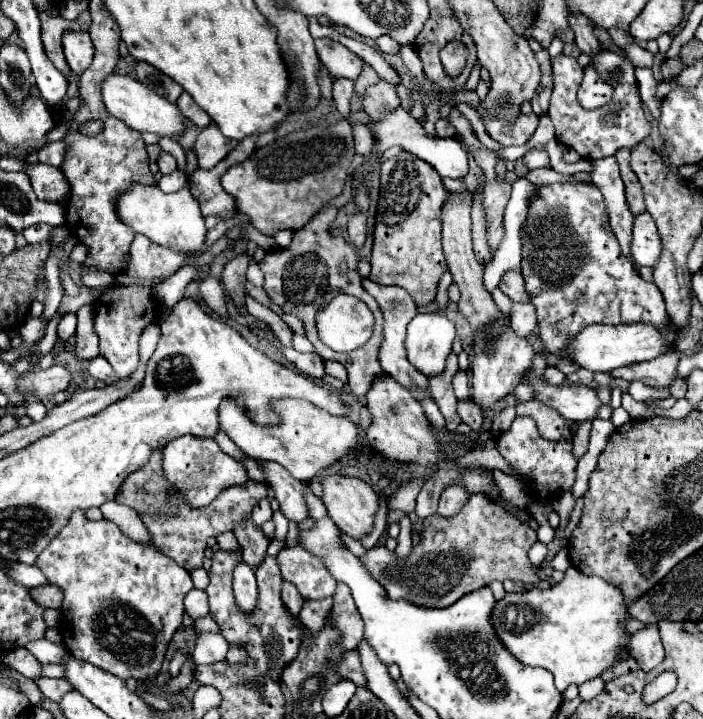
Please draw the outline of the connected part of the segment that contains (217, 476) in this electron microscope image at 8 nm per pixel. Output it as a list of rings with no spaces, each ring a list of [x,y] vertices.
[[[182,435],[164,447],[164,473],[168,477],[168,483],[180,489],[192,507],[204,507],[216,499],[220,489],[248,481],[246,469],[240,461],[226,455],[214,439],[194,435]]]

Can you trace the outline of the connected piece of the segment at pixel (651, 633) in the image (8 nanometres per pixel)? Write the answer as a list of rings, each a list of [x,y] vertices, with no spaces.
[[[650,623],[630,635],[630,653],[638,667],[644,671],[650,671],[664,661],[664,647],[656,623]]]

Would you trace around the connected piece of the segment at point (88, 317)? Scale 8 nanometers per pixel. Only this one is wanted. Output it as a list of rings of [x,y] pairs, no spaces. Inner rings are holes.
[[[84,305],[78,309],[78,327],[76,327],[76,339],[74,339],[74,355],[84,361],[84,359],[94,359],[99,355],[99,339],[96,339],[94,327],[92,327],[92,307],[94,305]]]

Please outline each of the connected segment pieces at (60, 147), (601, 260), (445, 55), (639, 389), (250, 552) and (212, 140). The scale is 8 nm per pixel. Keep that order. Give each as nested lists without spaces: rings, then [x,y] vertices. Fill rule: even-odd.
[[[64,141],[48,143],[48,147],[44,147],[44,151],[38,151],[38,161],[40,161],[40,163],[46,163],[46,165],[60,167],[62,161],[64,161],[66,149],[68,149],[68,145],[66,145]]]
[[[566,183],[566,185],[538,185],[538,195],[532,199],[528,209],[528,219],[532,225],[526,229],[526,239],[522,245],[522,275],[526,281],[526,291],[532,295],[532,303],[538,311],[540,337],[546,351],[564,351],[568,339],[580,331],[580,327],[592,323],[620,325],[620,323],[650,323],[664,333],[670,319],[664,307],[660,289],[644,281],[634,269],[632,261],[624,257],[616,235],[612,235],[604,197],[596,185]]]
[[[450,41],[442,51],[440,51],[442,65],[448,75],[458,77],[462,73],[462,67],[466,63],[466,45],[460,41]]]
[[[628,383],[628,393],[632,399],[636,401],[644,401],[644,399],[664,399],[668,397],[668,389],[652,389],[652,387],[646,387],[644,383]]]
[[[252,519],[244,521],[240,527],[236,527],[234,531],[238,543],[242,545],[244,549],[244,561],[250,565],[250,567],[258,567],[260,561],[266,559],[266,549],[268,549],[268,543],[270,539],[262,533],[262,529],[258,525],[254,525]]]
[[[212,121],[208,127],[204,127],[194,143],[196,155],[198,155],[198,165],[202,169],[212,169],[218,161],[222,161],[234,147],[238,145],[238,141],[228,139],[222,135],[222,131],[218,129],[218,125]]]

